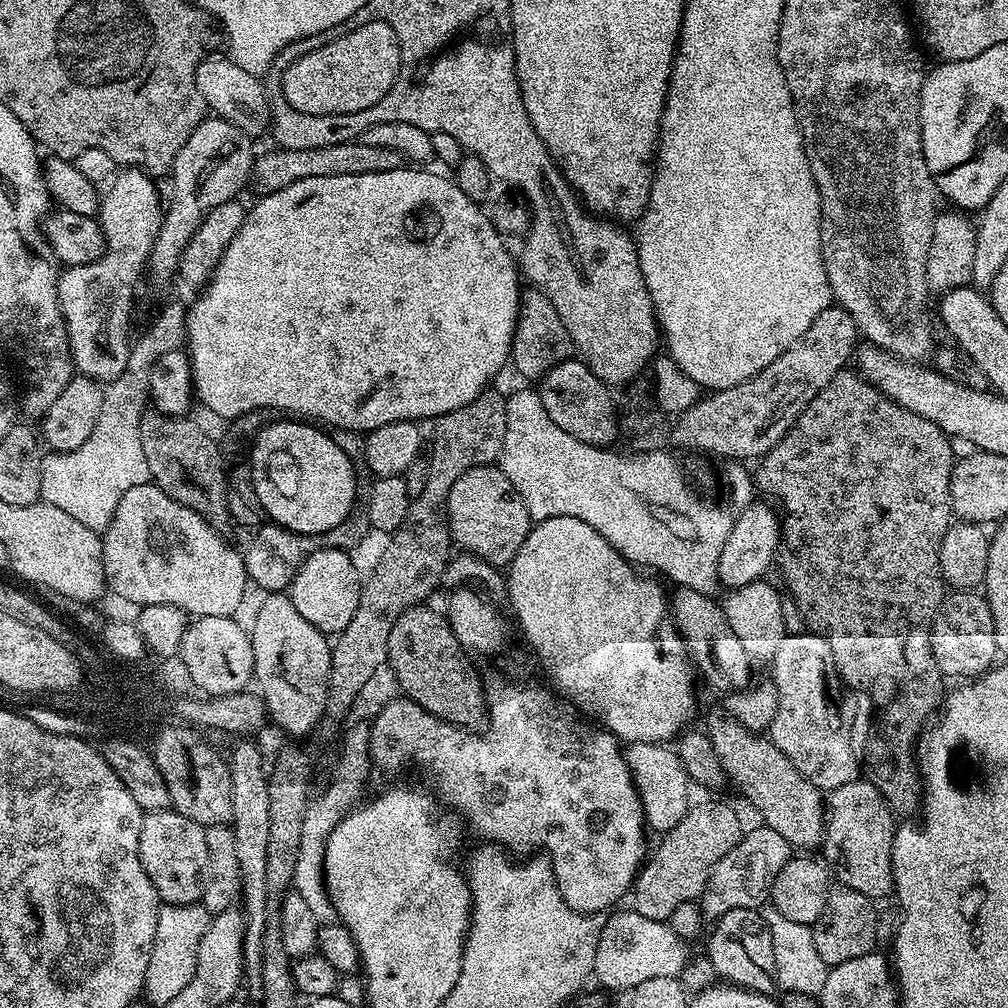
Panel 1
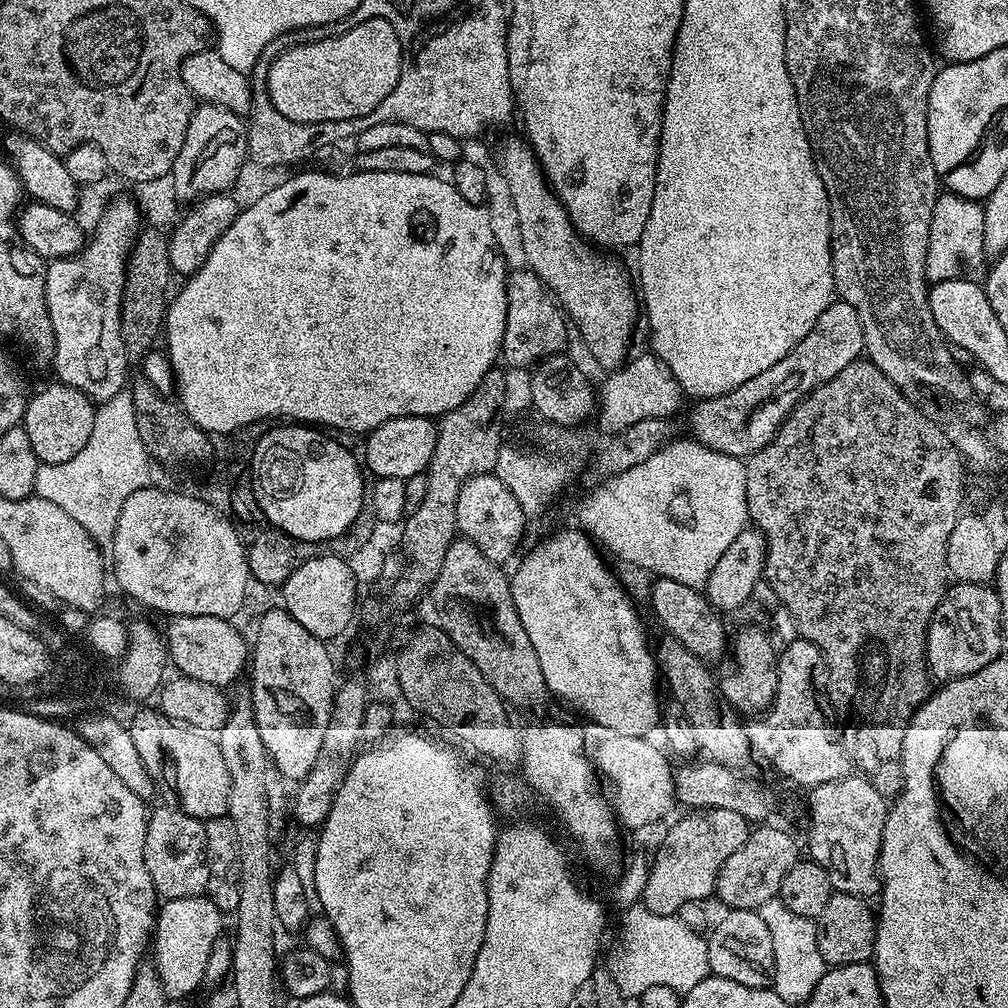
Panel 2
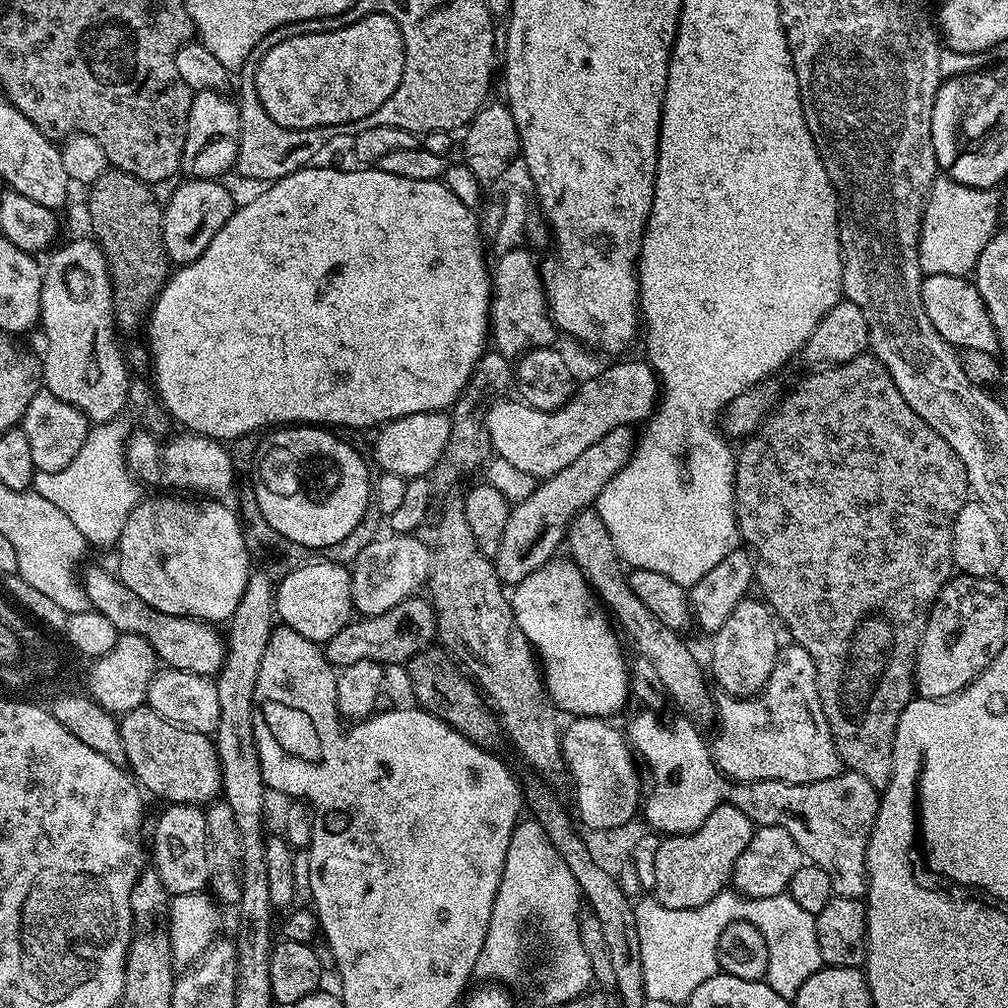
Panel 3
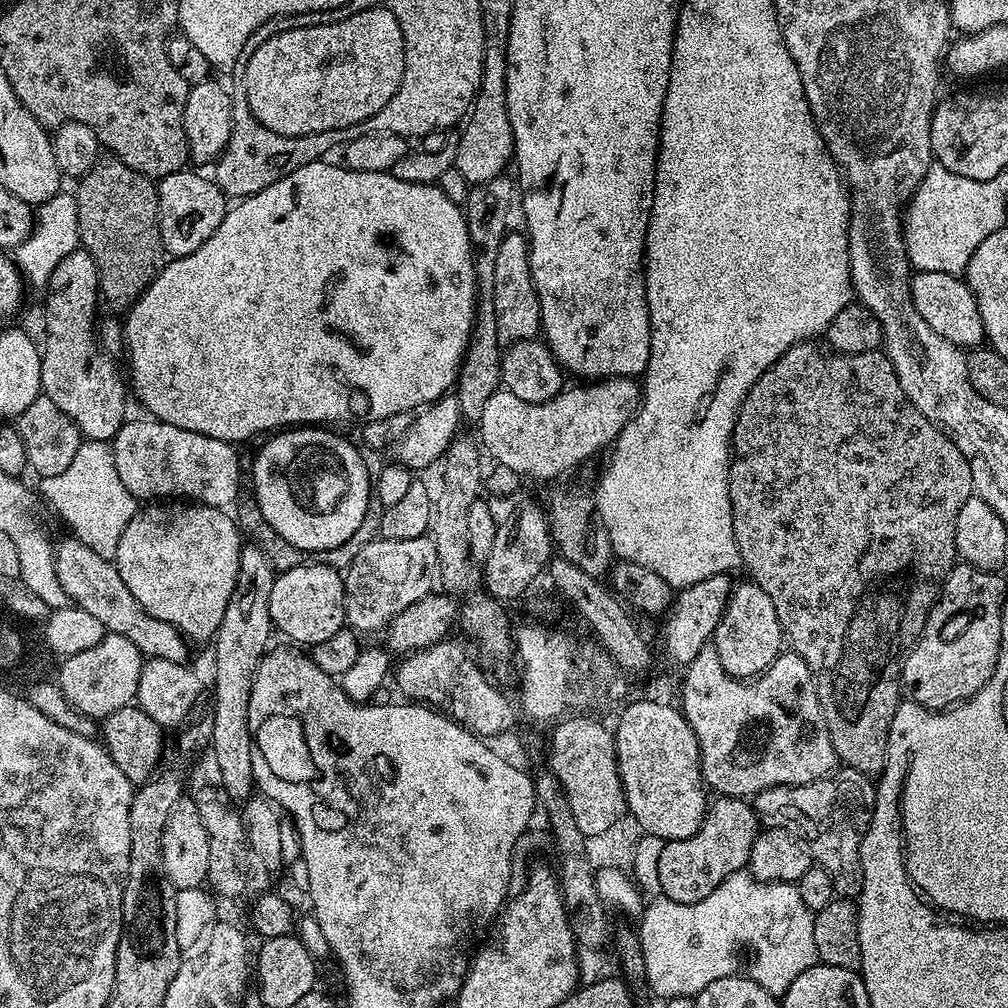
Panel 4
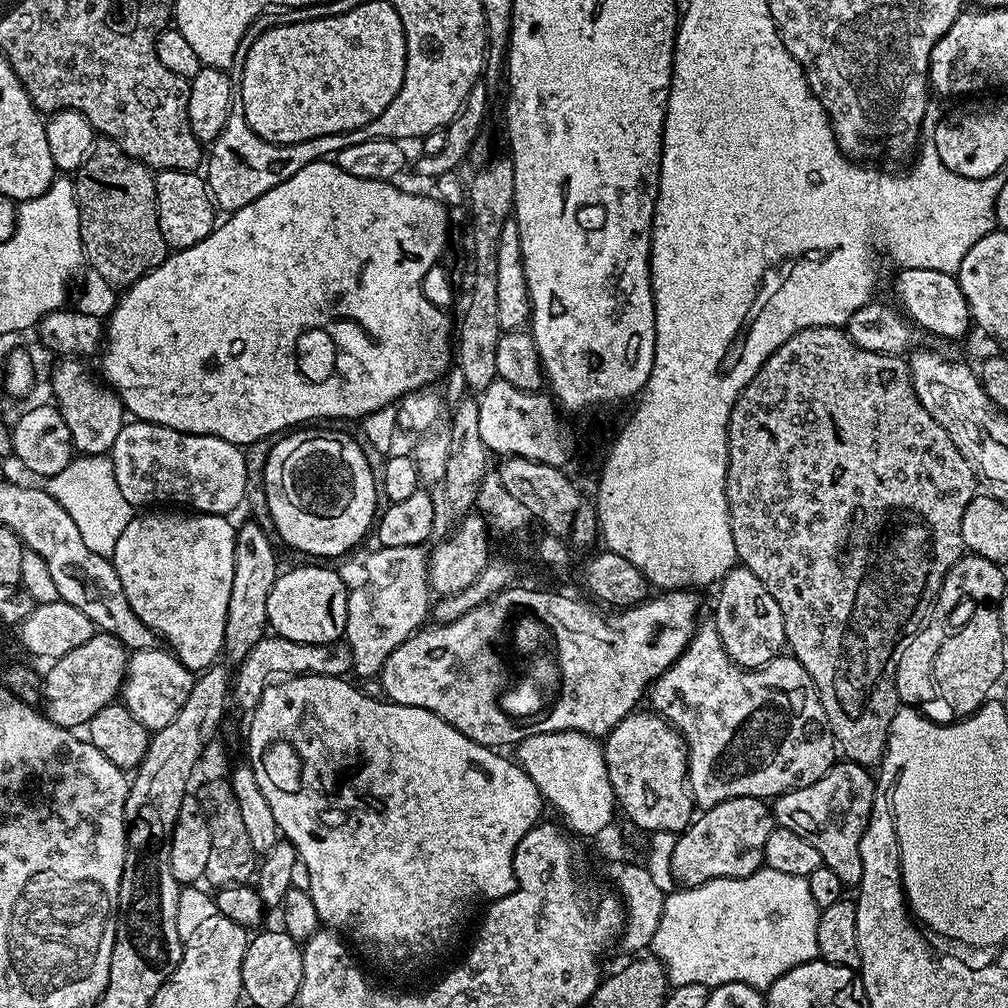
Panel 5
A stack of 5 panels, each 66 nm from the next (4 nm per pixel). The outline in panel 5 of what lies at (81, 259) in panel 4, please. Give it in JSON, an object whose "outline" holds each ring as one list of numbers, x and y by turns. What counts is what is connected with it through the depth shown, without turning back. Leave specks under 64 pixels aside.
{"outline":[[64,358,52,372,54,403,60,409,66,426,70,426,72,447,85,456,103,456,111,453,114,441,126,423,126,409,119,396,108,387,97,373,87,368,80,358]]}

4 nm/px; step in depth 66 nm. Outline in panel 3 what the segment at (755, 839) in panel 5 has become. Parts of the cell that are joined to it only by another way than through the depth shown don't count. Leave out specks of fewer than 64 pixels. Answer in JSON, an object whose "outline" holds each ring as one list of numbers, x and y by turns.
{"outline":[[723,804,713,810,698,830,681,836,665,835,654,859,654,899,670,910,690,910,710,902,710,898,729,887,734,862,746,850,753,831,752,820,742,810]]}

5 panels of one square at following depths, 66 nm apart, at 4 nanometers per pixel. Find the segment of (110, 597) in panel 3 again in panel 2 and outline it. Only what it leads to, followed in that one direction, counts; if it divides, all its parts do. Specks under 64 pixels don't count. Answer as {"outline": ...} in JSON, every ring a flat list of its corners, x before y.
{"outline":[[174,616,167,621,168,629,163,629,164,643,168,646,168,658,173,669,181,676,189,676,198,682,210,682,216,688,227,689,241,679,240,671,245,671,250,660,250,644,245,633,231,625,229,619,217,616]]}

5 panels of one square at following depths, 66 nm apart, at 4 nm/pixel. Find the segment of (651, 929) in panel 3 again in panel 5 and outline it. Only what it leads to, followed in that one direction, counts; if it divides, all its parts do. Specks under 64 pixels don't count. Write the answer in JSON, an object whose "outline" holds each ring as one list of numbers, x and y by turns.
{"outline":[[762,866,746,878,714,878,693,888,681,887,667,893,650,952,662,962,672,986,701,984,711,990,730,982,742,982,766,990,786,970,819,957,820,910,810,894,808,877,782,874,782,870]]}

